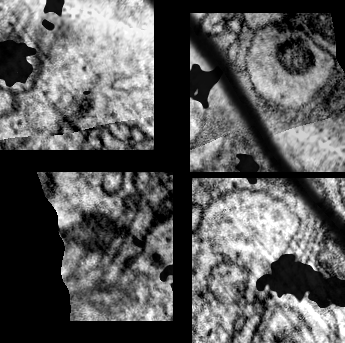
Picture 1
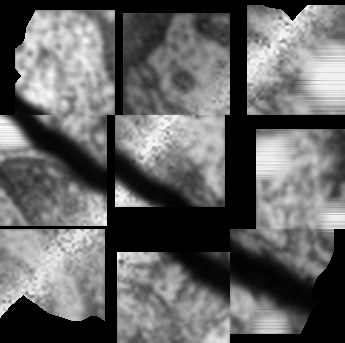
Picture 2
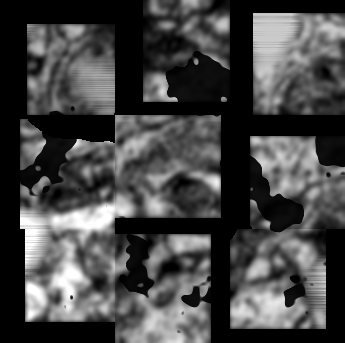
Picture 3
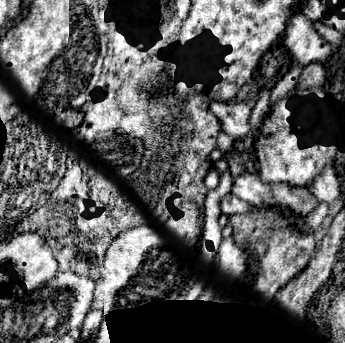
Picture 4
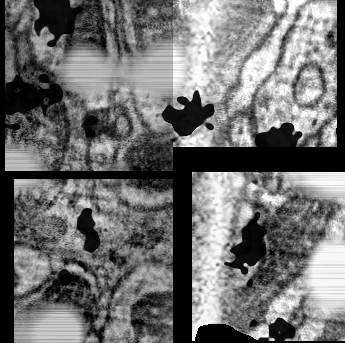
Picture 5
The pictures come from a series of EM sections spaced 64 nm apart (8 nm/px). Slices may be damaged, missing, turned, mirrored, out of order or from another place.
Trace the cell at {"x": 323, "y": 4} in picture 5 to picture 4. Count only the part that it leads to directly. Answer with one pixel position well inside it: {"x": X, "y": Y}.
{"x": 298, "y": 159}

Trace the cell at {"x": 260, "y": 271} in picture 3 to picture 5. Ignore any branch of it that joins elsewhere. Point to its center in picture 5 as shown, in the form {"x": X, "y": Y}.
{"x": 330, "y": 135}

